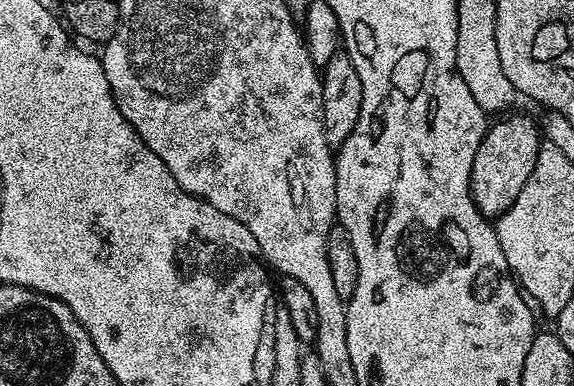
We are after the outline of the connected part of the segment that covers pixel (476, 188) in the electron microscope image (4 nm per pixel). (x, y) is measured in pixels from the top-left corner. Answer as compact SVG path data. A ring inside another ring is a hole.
M515 114L512 118L492 121L488 125L487 134L477 148L477 156L473 156L471 173L471 195L488 220L498 219L513 204L513 200L521 196L525 180L529 180L535 171L540 145L539 126L527 114Z

